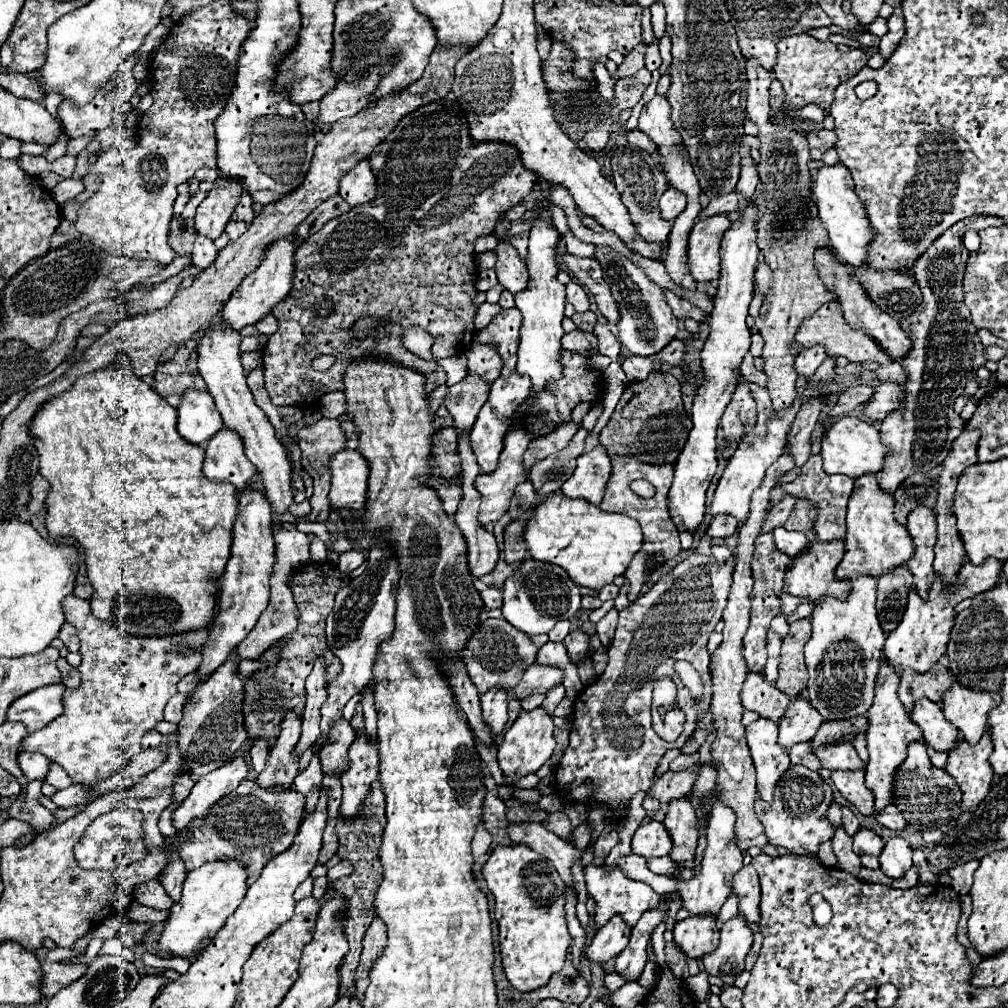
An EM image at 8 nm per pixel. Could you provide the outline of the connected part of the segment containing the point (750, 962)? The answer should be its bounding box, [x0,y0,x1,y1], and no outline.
[745,932,762,971]

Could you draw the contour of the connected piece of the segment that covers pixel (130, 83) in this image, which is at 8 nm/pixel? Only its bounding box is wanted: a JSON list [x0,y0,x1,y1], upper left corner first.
[59,71,139,139]

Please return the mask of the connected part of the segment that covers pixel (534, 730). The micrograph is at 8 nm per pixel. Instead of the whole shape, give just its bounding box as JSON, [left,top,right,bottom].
[497,707,555,785]

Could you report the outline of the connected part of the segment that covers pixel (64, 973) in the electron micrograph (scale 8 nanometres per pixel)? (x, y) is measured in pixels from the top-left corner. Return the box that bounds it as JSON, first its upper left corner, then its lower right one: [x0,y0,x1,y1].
[41,963,85,997]

